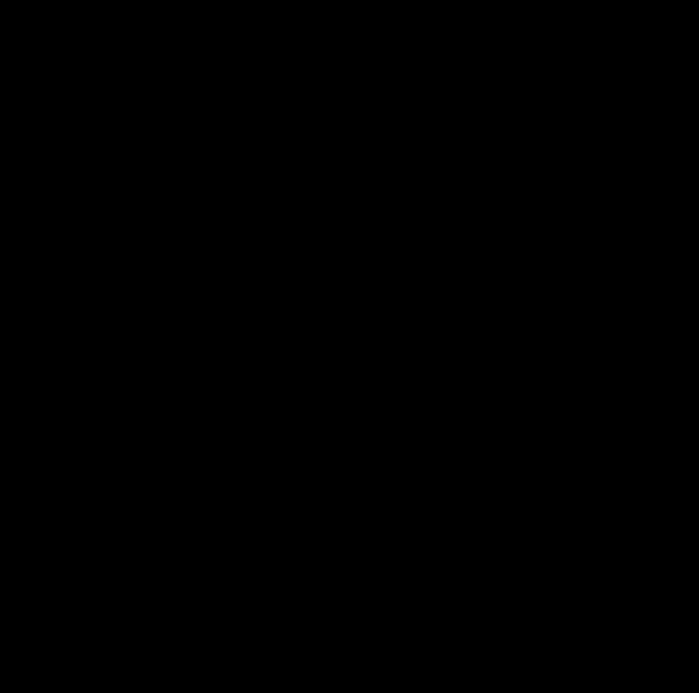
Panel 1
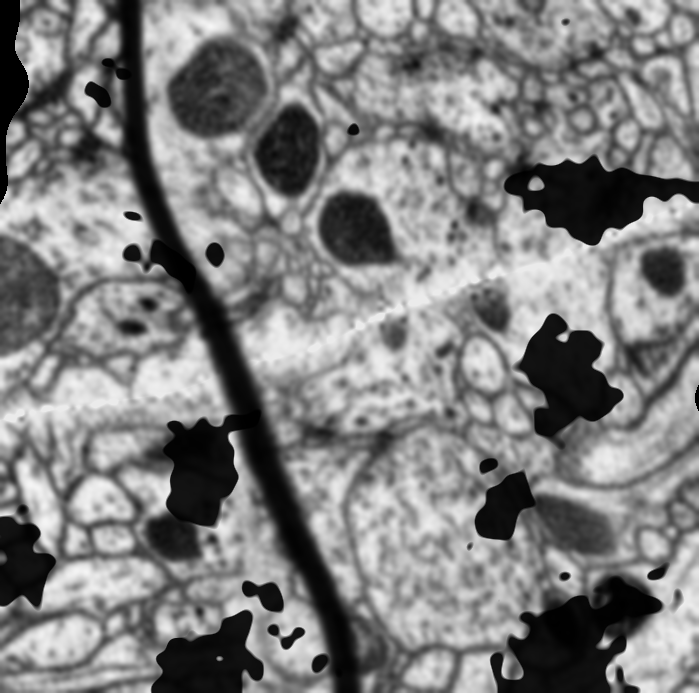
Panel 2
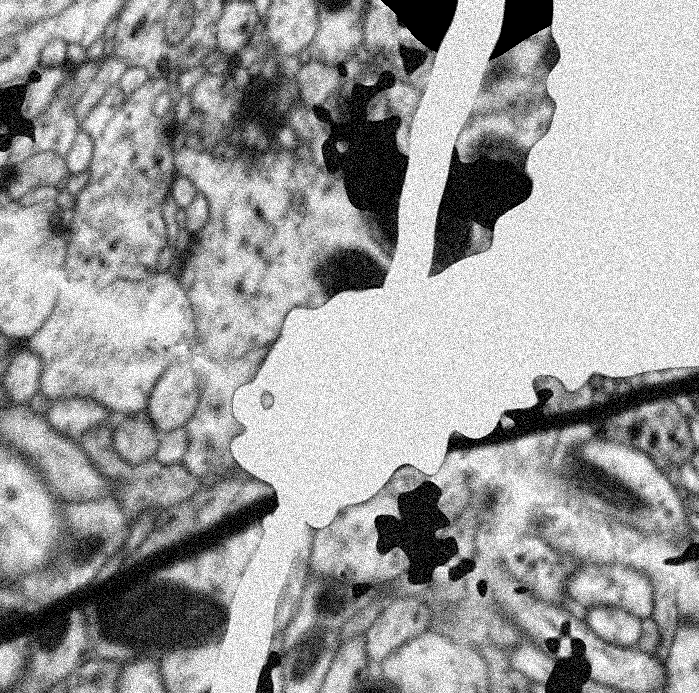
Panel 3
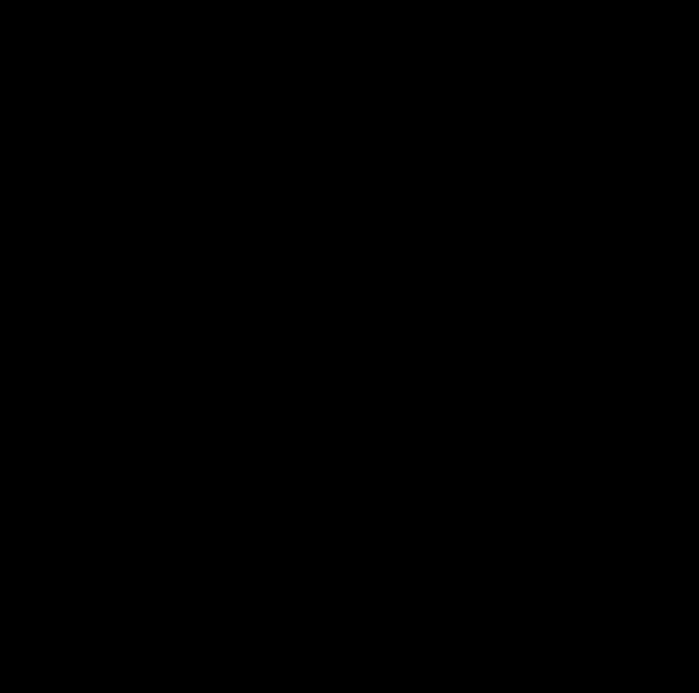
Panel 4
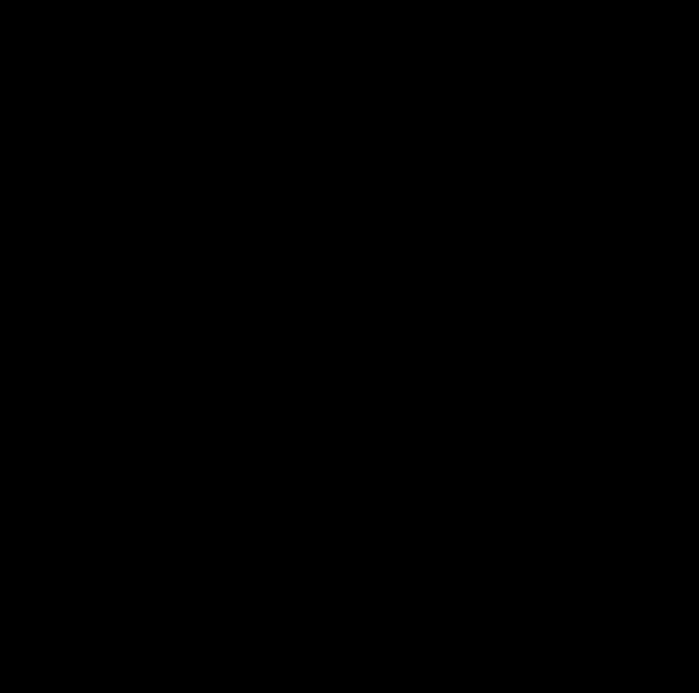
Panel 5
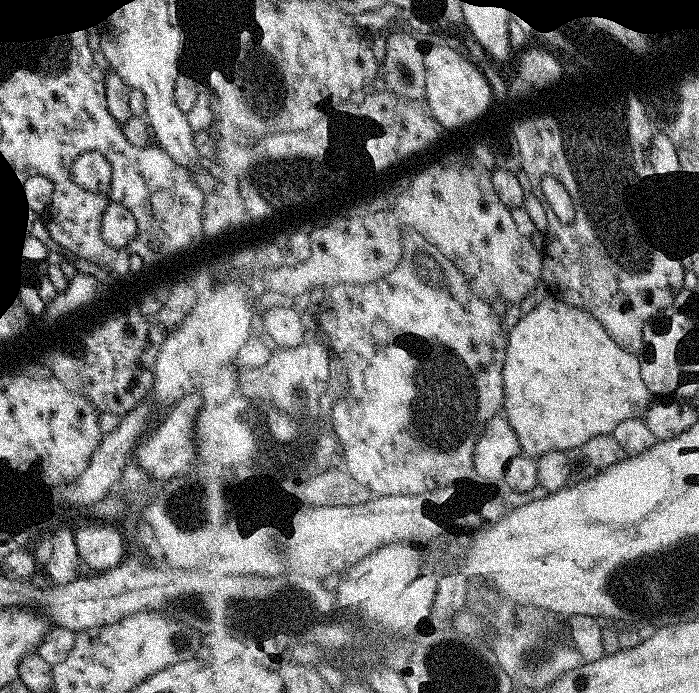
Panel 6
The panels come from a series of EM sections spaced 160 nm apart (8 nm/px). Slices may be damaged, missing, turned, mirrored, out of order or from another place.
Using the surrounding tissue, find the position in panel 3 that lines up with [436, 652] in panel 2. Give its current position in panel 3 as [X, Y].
[180, 654]

